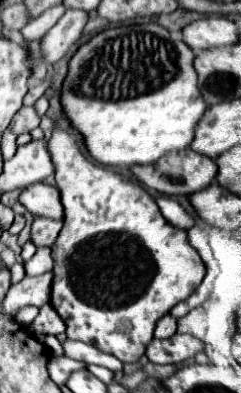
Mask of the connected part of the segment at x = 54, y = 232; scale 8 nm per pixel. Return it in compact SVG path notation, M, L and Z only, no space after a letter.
M34 218L32 222L32 242L36 246L52 246L62 228L62 220Z

